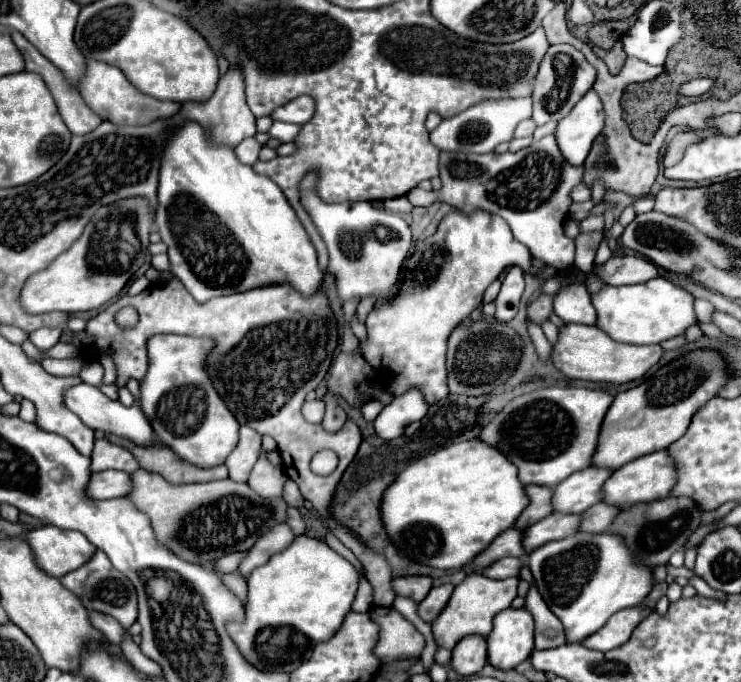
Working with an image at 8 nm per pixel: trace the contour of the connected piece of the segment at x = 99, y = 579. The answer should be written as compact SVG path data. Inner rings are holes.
M96 551L96 555L84 567L64 575L60 581L74 595L78 595L78 597L86 595L86 607L88 609L96 609L96 611L112 615L124 629L128 629L136 621L136 617L138 617L138 603L136 603L136 589L134 589L134 585L130 583L130 579L124 573L114 569L110 559L102 551Z

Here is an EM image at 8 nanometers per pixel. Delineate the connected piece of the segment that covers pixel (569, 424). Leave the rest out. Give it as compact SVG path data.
M544 387L512 399L492 421L482 429L478 439L496 445L514 465L524 485L556 487L574 471L590 467L596 453L600 427L614 397L600 389L586 387Z

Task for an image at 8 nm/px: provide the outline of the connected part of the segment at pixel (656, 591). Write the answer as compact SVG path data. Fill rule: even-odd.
M666 581L656 583L654 589L652 589L652 593L638 607L630 607L630 609L622 609L622 611L614 613L602 629L598 629L590 637L586 637L582 643L588 649L596 649L596 651L610 651L610 649L620 647L622 643L626 643L630 639L634 627L644 617L648 617L650 611L654 611L658 599L662 595L666 595L666 587L668 587Z

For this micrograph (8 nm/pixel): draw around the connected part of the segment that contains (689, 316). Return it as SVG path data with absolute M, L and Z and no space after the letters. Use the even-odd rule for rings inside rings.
M664 277L622 287L606 285L602 293L594 293L592 297L592 305L598 315L596 327L600 327L618 343L636 343L636 345L660 343L676 335L682 335L690 325L696 325L696 313L692 303L694 297L686 289L674 285Z

